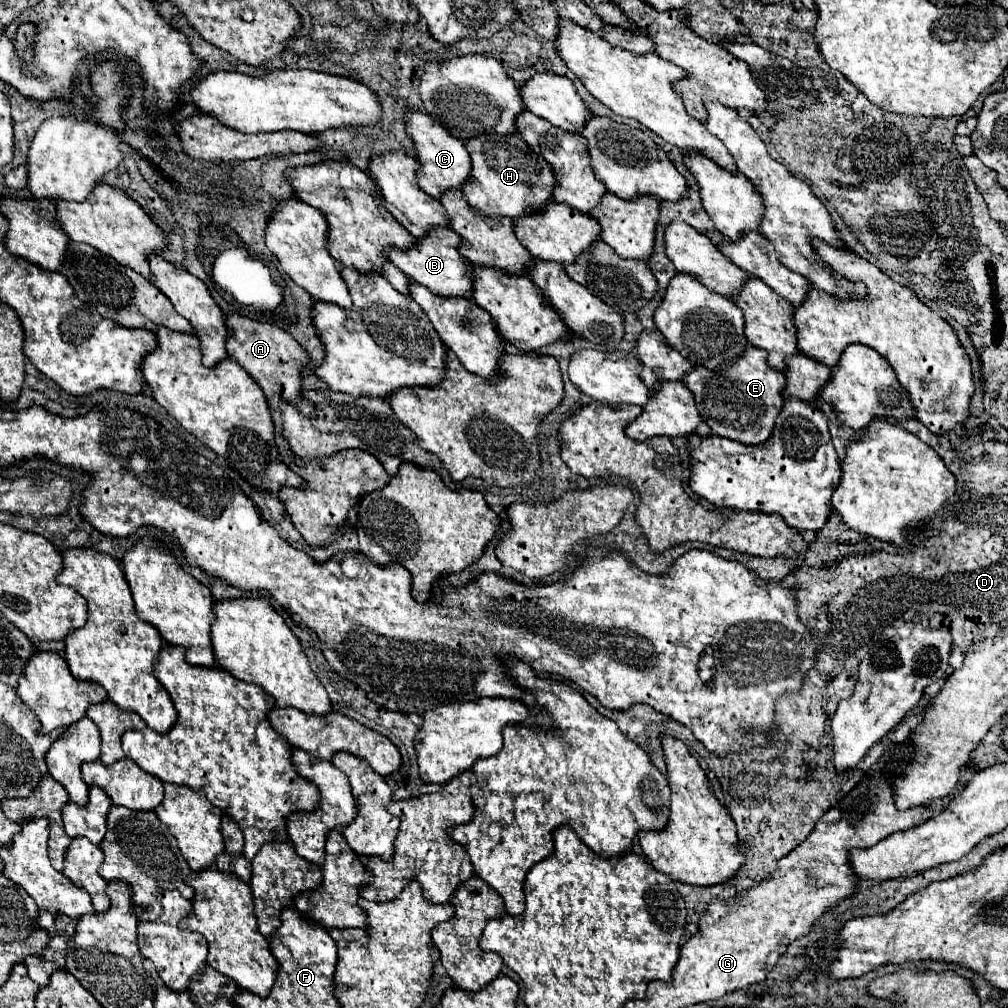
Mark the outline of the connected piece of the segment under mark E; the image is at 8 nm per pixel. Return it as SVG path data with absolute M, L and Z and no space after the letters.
M747 348L745 354L739 356L737 360L733 360L725 370L709 372L703 366L695 366L691 374L685 374L683 384L693 392L695 402L697 402L697 410L713 434L743 442L743 444L763 444L773 434L775 418L779 416L779 412L783 408L783 396L781 394L785 390L785 374L773 370L767 364L767 356L769 354L765 354L765 350Z

